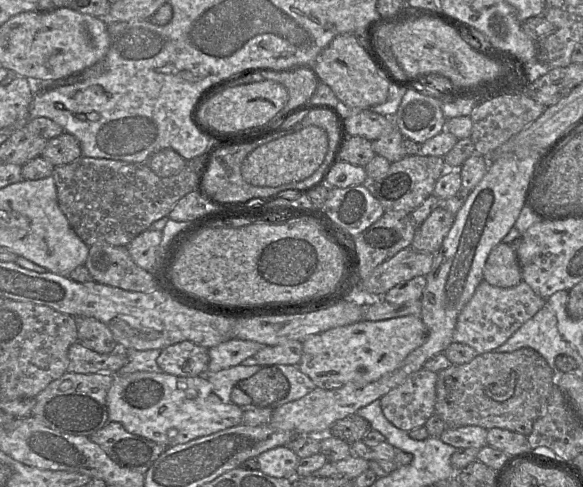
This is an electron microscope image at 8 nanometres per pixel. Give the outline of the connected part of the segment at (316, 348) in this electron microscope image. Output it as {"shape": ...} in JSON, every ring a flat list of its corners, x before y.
{"shape":[[420,316,363,320,305,338,302,341,301,360,297,366,319,388,338,388,347,382,367,384,397,369,427,338,428,329]]}

